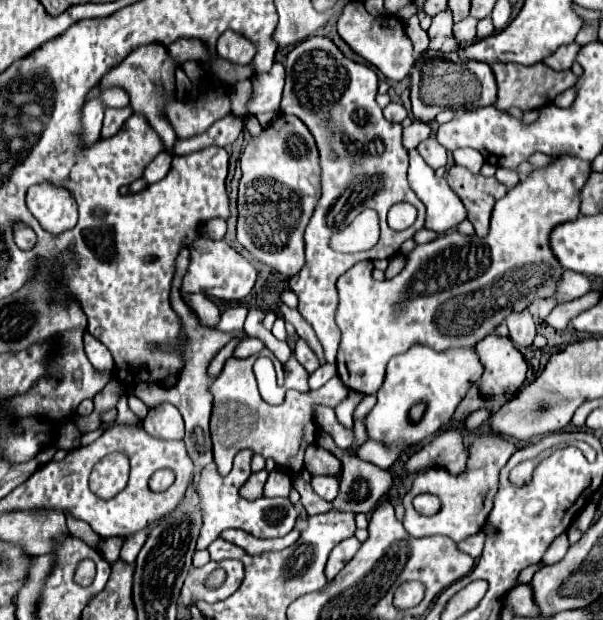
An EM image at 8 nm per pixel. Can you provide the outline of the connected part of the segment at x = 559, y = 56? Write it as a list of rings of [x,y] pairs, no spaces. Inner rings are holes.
[[[568,44],[568,46],[564,46],[564,48],[558,48],[548,60],[544,60],[550,68],[554,68],[554,70],[568,70],[572,64],[574,64],[574,60],[576,60],[576,56],[578,56],[578,52],[580,52],[580,44]]]

